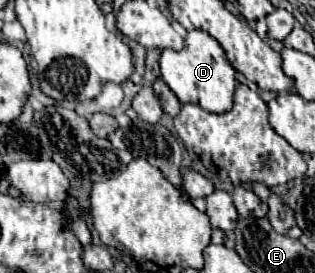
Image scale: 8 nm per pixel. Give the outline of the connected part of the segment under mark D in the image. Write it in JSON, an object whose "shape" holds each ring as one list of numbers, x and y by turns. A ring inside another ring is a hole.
{"shape":[[193,29,185,39,181,51,163,49,161,51,161,77,171,87,181,103,195,103,209,113,227,113,233,107,233,91,237,85,235,69,227,61,223,47,205,31]]}

